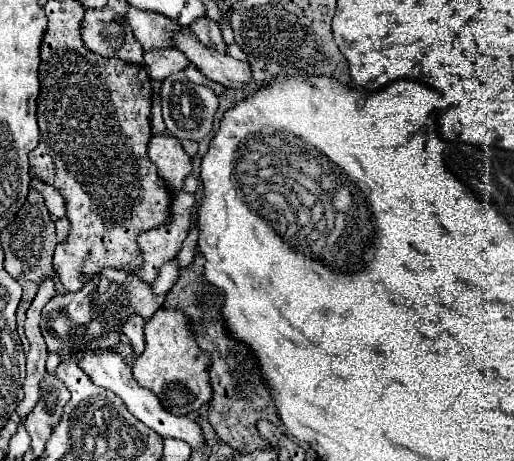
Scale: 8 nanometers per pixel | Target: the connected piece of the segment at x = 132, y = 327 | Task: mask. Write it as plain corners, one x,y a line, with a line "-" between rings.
132,315
126,325
124,325
124,335
130,339
130,345
134,347
134,351
140,355
144,351
144,319
140,315

